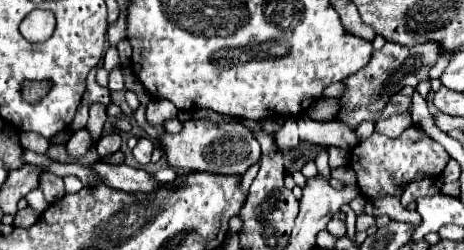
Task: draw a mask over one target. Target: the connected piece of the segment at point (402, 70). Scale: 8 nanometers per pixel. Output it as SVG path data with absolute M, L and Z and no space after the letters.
M386 43L380 51L372 53L370 63L366 65L366 69L360 69L358 73L354 73L352 77L348 77L344 81L346 85L346 93L342 95L342 111L340 111L340 119L348 123L348 127L356 129L358 123L362 121L374 121L374 117L378 115L378 111L372 111L368 115L368 119L362 119L362 105L380 105L380 109L388 103L388 99L398 93L402 87L412 85L416 87L420 81L430 81L428 71L434 67L436 59L442 53L438 53L438 45L414 45L414 47L404 47L398 43Z

